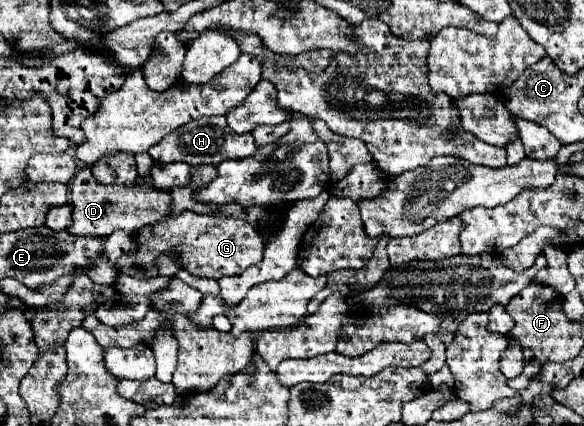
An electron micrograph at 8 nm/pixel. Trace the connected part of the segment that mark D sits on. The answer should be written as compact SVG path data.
M81 168L73 182L71 182L71 204L73 204L73 226L69 228L71 234L75 236L109 236L115 230L127 230L127 232L137 232L145 224L157 222L163 216L171 212L171 194L165 190L157 190L145 182L135 182L135 184L101 184L93 178L91 168Z

